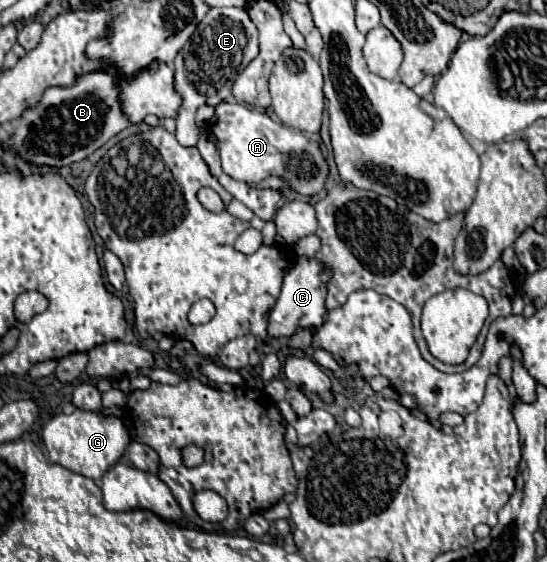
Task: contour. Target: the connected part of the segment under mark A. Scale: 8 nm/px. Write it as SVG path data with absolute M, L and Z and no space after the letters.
M220 102L214 118L206 124L206 130L214 134L216 146L222 158L222 170L240 182L258 184L264 178L278 176L288 188L302 196L318 196L324 190L330 168L320 152L320 146L302 132L294 132L280 122L274 122L264 112L248 108L244 104Z

